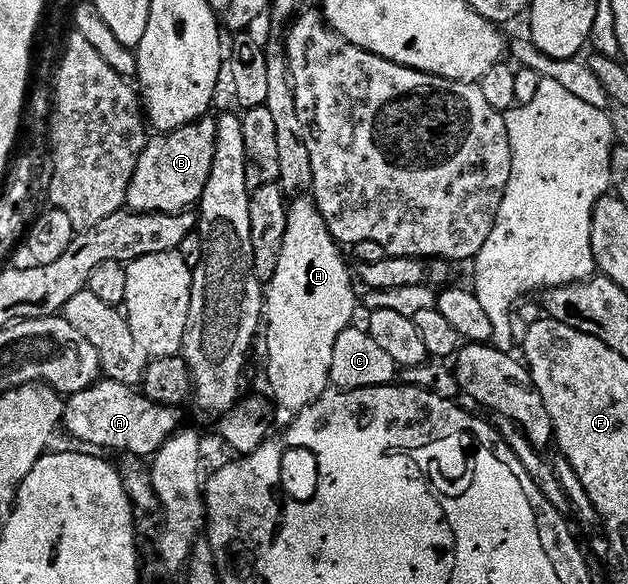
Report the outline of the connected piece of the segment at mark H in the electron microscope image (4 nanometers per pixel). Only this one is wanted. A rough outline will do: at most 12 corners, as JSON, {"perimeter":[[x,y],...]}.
{"perimeter":[[313,196],[286,211],[264,289],[279,410],[330,385],[360,305]]}

